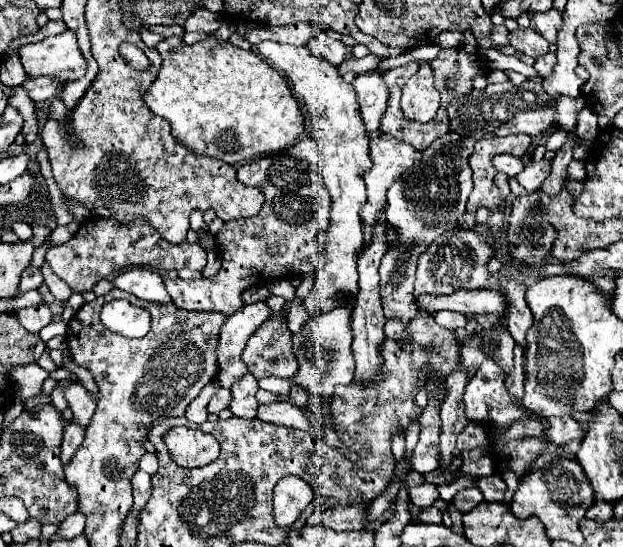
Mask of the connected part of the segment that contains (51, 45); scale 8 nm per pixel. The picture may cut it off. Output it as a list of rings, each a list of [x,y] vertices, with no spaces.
[[[74,31],[28,43],[18,49],[18,55],[30,77],[54,75],[56,79],[74,81],[86,73],[86,59],[78,47]]]

